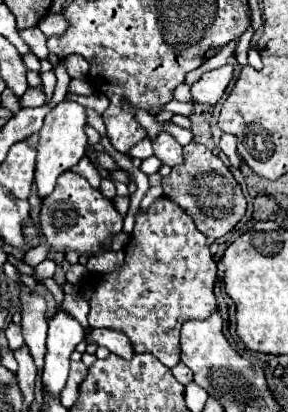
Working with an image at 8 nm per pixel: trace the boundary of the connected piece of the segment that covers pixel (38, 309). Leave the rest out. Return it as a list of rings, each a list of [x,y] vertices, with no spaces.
[[[23,290],[21,294],[23,300],[23,310],[21,310],[21,328],[23,328],[23,338],[25,344],[31,350],[31,356],[37,364],[37,370],[43,368],[43,358],[45,358],[45,340],[47,340],[47,320],[45,320],[45,300],[37,294],[31,294]]]

